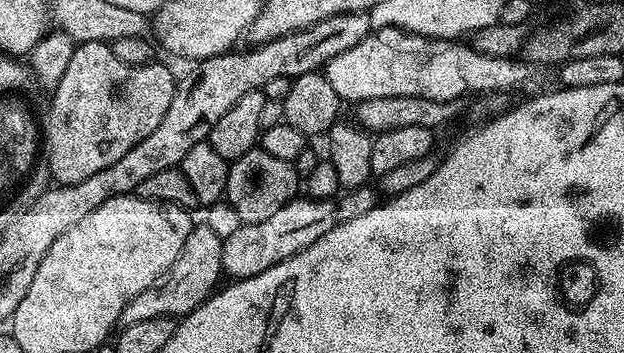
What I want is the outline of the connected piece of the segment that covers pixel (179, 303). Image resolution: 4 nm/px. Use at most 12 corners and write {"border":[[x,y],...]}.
{"border":[[194,226],[168,276],[117,327],[189,315],[223,279],[223,240]]}

